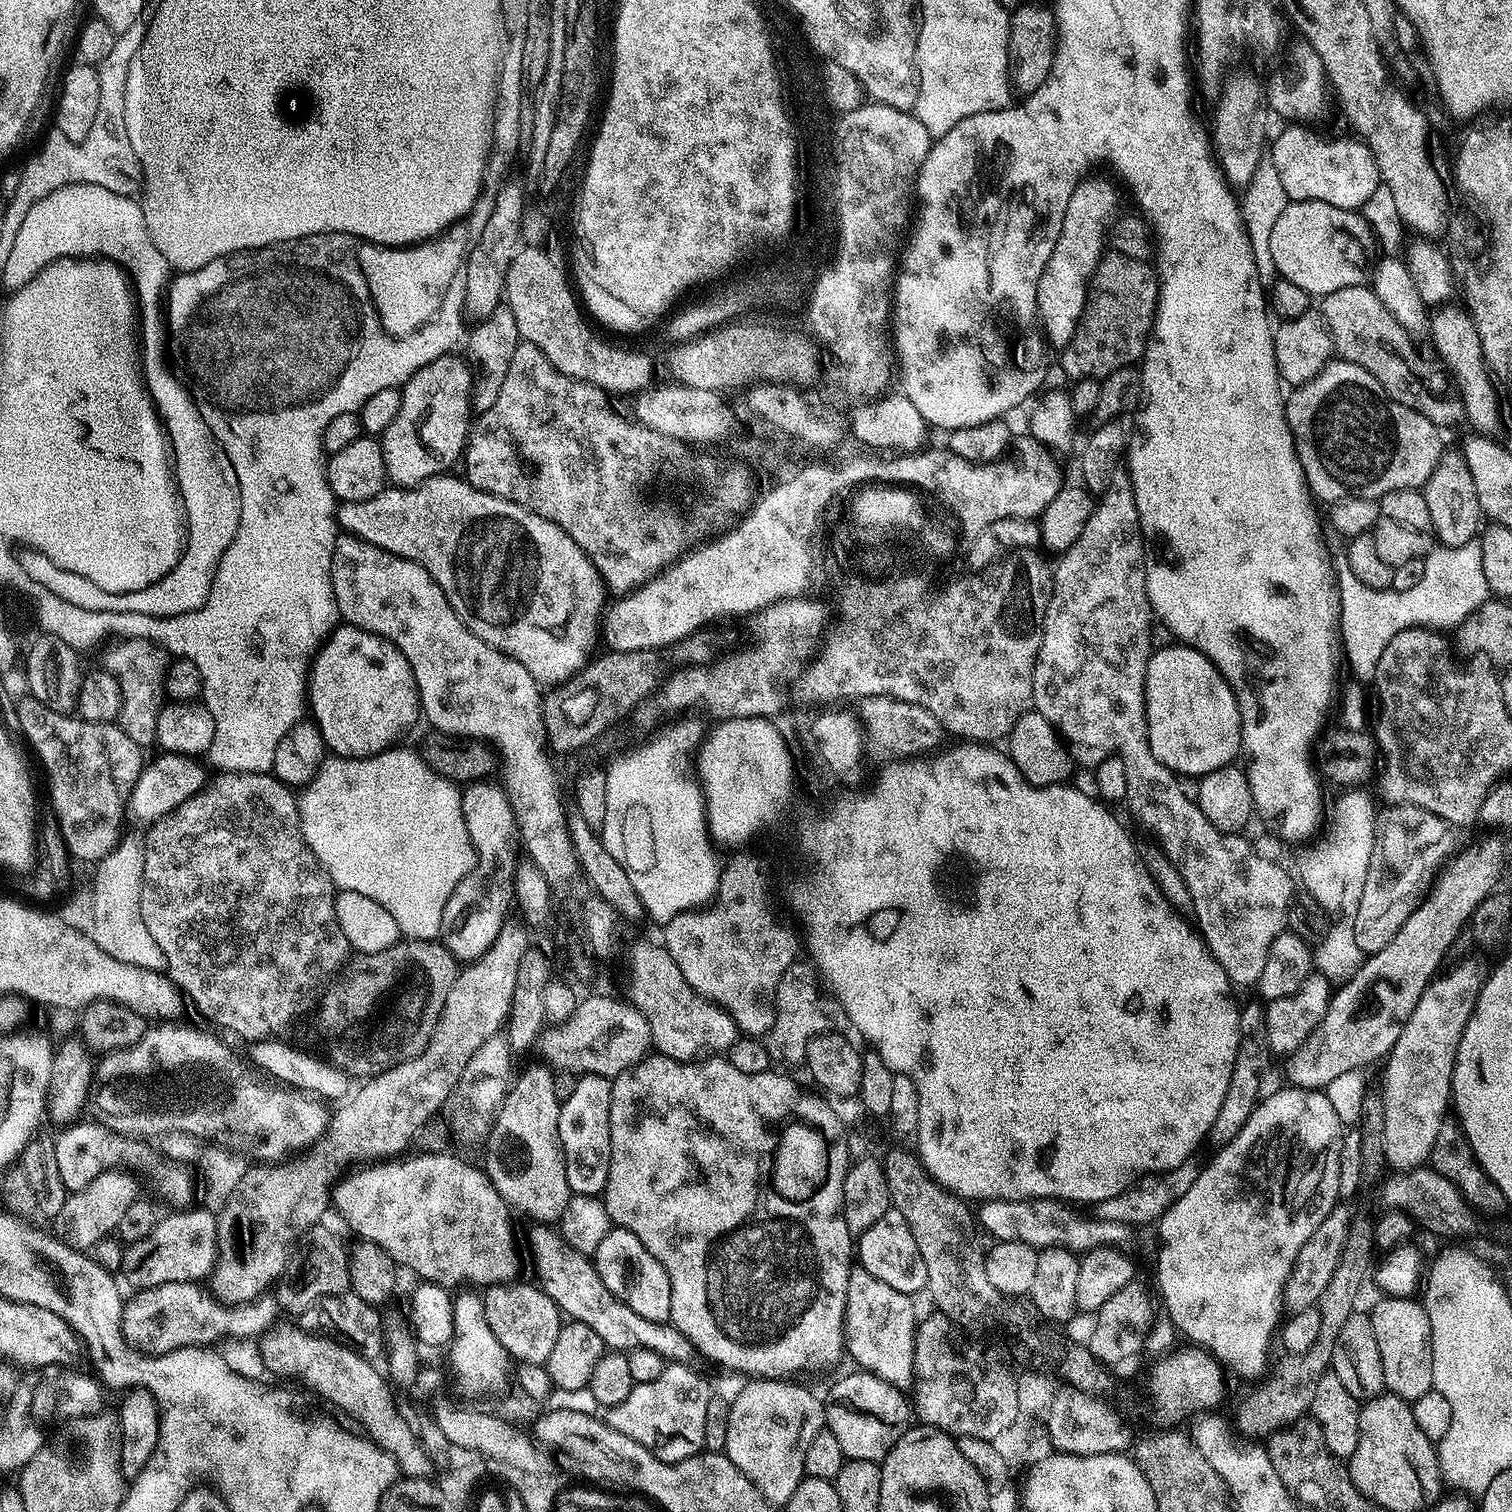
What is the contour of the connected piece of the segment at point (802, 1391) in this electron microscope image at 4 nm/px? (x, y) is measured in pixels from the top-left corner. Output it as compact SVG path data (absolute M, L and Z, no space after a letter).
M752 1378L748 1385L730 1400L730 1426L726 1430L724 1452L752 1480L752 1485L769 1504L787 1505L804 1479L806 1450L814 1434L826 1426L824 1402L808 1388L791 1384L788 1378L765 1380Z

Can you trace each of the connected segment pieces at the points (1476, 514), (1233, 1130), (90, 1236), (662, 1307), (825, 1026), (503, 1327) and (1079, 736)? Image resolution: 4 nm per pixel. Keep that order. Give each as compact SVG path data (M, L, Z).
M1447 449L1440 456L1434 472L1423 486L1426 506L1429 507L1431 524L1435 528L1437 541L1449 548L1457 548L1472 540L1479 531L1482 513L1478 506L1478 496L1475 493L1474 480L1470 468L1466 464L1463 453L1459 450Z
M1259 1003L1243 1005L1240 1008L1240 1030L1243 1035L1240 1037L1240 1045L1234 1054L1234 1062L1230 1070L1230 1084L1226 1086L1226 1098L1222 1098L1222 1106L1218 1109L1218 1116L1208 1128L1206 1137L1207 1143L1213 1144L1213 1149L1225 1148L1246 1126L1250 1114L1255 1110L1258 1103L1258 1085L1260 1085L1262 1074L1266 1067L1266 1048L1259 1039L1256 1040L1252 1035L1259 1033L1263 1023L1262 1008Z
M104 1170L91 1177L85 1189L81 1192L73 1192L69 1195L68 1202L59 1219L68 1220L67 1243L73 1248L81 1250L95 1249L101 1240L109 1239L112 1231L124 1220L124 1215L133 1211L133 1205L137 1203L136 1180L124 1170Z
M613 1227L611 1232L602 1238L602 1246L598 1246L594 1257L594 1263L606 1290L614 1294L634 1314L642 1314L642 1318L650 1318L650 1322L669 1323L670 1314L670 1278L666 1278L666 1270L662 1270L662 1262L630 1234L630 1230Z
M797 962L788 967L786 974L782 974L782 978L778 982L774 1026L768 1031L766 1037L768 1052L777 1065L803 1065L806 1046L810 1046L810 1042L815 1036L833 1031L839 1025L836 1023L842 1020L841 1009L835 1003L823 1004L820 1001L822 990L818 985L817 975L807 963L804 963L805 965L803 963Z
M509 1282L489 1284L483 1289L482 1299L486 1310L486 1322L494 1330L494 1338L502 1342L509 1357L520 1364L547 1365L554 1342L558 1339L562 1313L559 1306L546 1294L544 1289L532 1284Z
M1118 466L1110 478L1110 486L1106 486L1106 490L1099 493L1090 518L1082 530L1082 534L1078 534L1076 541L1057 559L1060 561L1054 564L1054 571L1052 573L1052 596L1049 598L1048 605L1046 606L1042 642L1040 643L1038 658L1034 666L1032 703L1035 711L1040 712L1042 718L1046 718L1046 722L1050 722L1053 728L1058 730L1059 735L1069 745L1077 744L1080 748L1097 748L1100 754L1115 754L1122 760L1122 766L1126 768L1126 808L1132 811L1133 818L1153 836L1149 837L1164 852L1166 858L1174 864L1178 870L1178 874L1182 876L1182 882L1186 882L1186 890L1192 899L1194 924L1203 939L1204 945L1210 950L1210 954L1216 961L1220 963L1222 970L1226 970L1228 979L1233 985L1248 984L1248 986L1254 986L1258 982L1258 974L1262 974L1262 966L1266 963L1266 954L1270 952L1270 942L1274 942L1274 938L1279 932L1285 931L1288 905L1294 899L1292 880L1274 861L1267 860L1264 856L1259 856L1243 840L1245 838L1243 835L1219 832L1217 828L1210 826L1210 822L1206 822L1206 814L1202 814L1202 810L1196 805L1196 802L1190 798L1185 798L1178 790L1178 782L1176 781L1177 773L1171 772L1165 764L1158 762L1158 758L1154 758L1154 754L1150 750L1148 720L1144 717L1144 683L1146 682L1146 666L1154 651L1154 643L1152 644L1154 613L1152 604L1149 602L1148 595L1146 594L1146 578L1144 577L1145 551L1146 545L1143 536L1140 534L1140 519L1138 518L1138 510L1134 502L1132 483L1130 482L1127 471L1123 467Z

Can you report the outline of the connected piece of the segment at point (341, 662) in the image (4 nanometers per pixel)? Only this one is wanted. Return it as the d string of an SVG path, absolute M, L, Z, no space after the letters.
M351 626L337 627L317 651L307 703L327 751L355 760L387 752L422 716L414 674L402 650L381 636Z

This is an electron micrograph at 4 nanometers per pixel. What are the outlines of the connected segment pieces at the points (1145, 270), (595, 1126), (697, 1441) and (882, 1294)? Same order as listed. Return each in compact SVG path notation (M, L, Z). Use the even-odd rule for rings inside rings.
M1105 251L1088 281L1088 296L1084 299L1074 338L1070 338L1068 345L1059 353L1060 368L1069 376L1069 381L1082 378L1100 380L1114 370L1135 365L1143 357L1152 336L1159 293L1160 281L1155 267L1147 259Z
M577 1075L573 1093L563 1100L558 1114L558 1138L566 1166L566 1182L577 1196L600 1196L610 1174L610 1102L612 1080L606 1076Z
M668 1364L659 1378L654 1382L633 1384L630 1394L622 1398L622 1402L607 1409L606 1423L618 1434L626 1434L626 1438L634 1438L646 1450L650 1450L662 1462L677 1464L686 1458L696 1456L704 1448L704 1435L706 1434L706 1406L712 1401L713 1389L708 1389L708 1384L695 1372L695 1367L687 1364Z
M856 1266L849 1271L844 1306L844 1346L847 1355L852 1355L863 1371L872 1372L901 1390L911 1389L914 1384L912 1367L916 1353L918 1315L916 1316L916 1308L912 1303L913 1297L894 1290L894 1286L886 1286L886 1282L874 1278L874 1274L870 1274L865 1268Z

